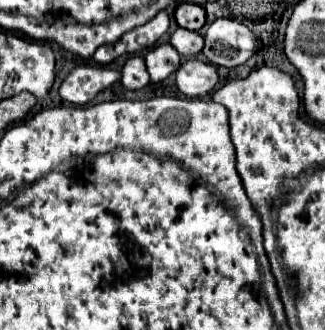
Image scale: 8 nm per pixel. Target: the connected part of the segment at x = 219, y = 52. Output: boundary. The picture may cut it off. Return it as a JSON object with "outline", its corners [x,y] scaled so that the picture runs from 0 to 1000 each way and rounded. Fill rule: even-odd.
{"outline":[[[671,55],[628,109],[628,164],[658,200],[738,200],[788,158],[782,97],[714,55]]]}

